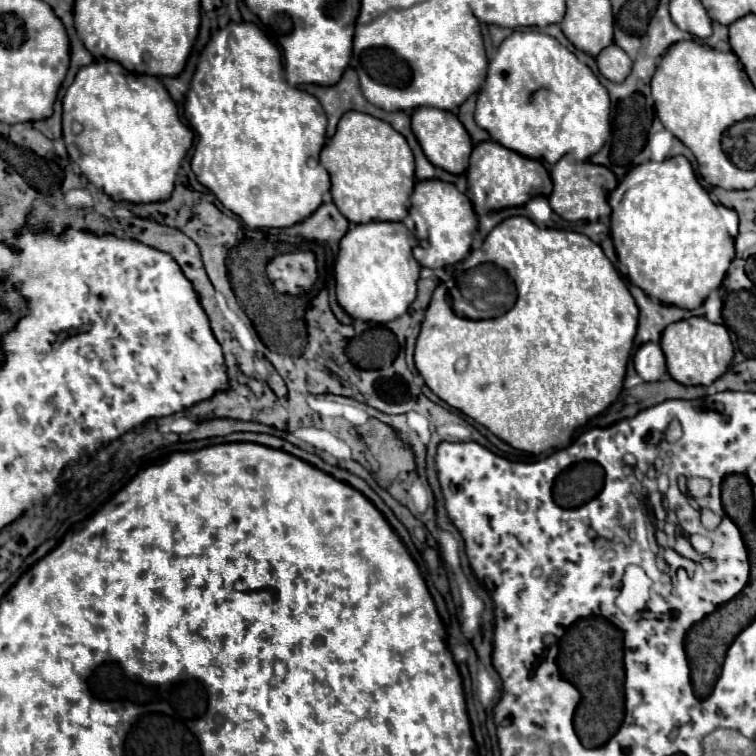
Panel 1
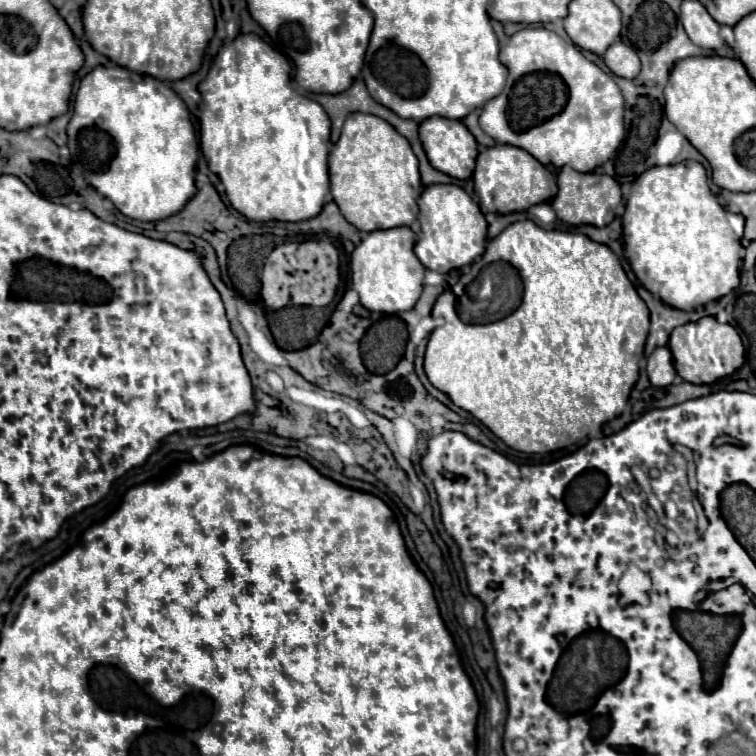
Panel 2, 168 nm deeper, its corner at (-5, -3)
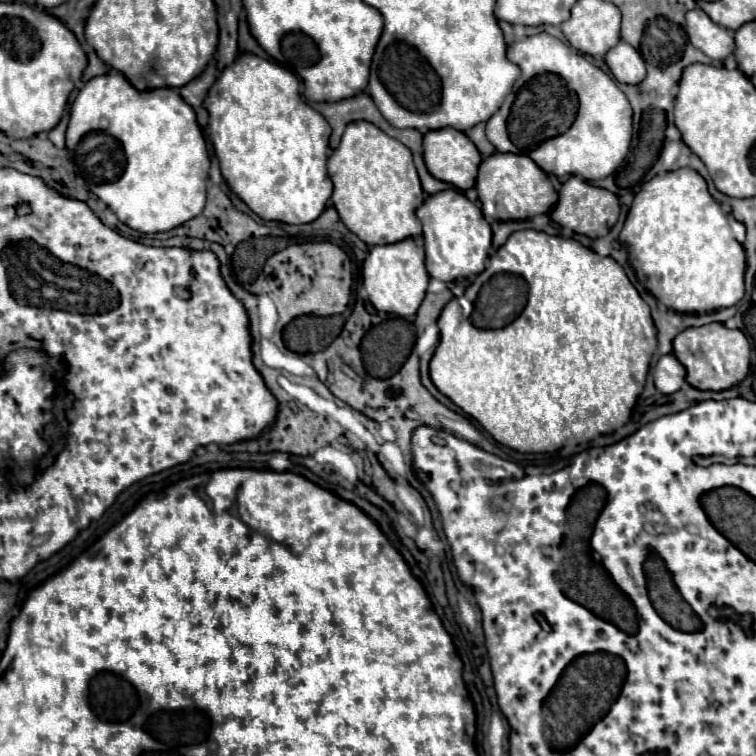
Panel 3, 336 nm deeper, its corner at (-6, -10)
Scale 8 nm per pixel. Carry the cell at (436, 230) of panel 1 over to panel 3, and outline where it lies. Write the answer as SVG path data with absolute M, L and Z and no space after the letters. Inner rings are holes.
M453 189L431 195L419 209L422 234L427 247L427 271L433 279L455 281L459 277L479 275L485 269L487 253L491 247L491 225L485 221L481 209L473 205L464 192L453 193Z

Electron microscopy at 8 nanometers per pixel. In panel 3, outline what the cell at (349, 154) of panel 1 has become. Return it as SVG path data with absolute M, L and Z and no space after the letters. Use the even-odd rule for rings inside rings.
M353 121L329 157L327 171L333 181L333 207L345 227L369 247L421 235L421 221L415 211L425 201L425 193L411 151L401 141L385 135L379 127L373 127L373 123Z

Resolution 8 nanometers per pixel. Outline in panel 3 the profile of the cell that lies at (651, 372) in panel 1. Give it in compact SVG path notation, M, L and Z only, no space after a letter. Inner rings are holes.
M673 353L663 355L655 365L653 379L655 379L655 387L661 393L667 393L667 395L675 393L685 383L685 367L677 361Z

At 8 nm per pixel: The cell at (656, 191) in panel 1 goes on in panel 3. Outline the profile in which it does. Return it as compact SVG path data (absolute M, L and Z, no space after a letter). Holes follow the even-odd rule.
M685 167L647 181L633 199L623 231L625 235L619 235L619 241L629 251L629 261L637 273L639 283L645 289L649 289L665 307L681 313L699 313L725 309L743 299L745 295L743 242L746 228L732 214L721 211L721 205L709 195L707 183L697 171Z

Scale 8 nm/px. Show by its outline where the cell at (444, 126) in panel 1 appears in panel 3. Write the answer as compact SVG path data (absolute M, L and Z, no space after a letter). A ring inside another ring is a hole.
M451 127L425 133L423 135L423 157L425 157L425 165L427 165L429 173L435 179L451 183L461 191L467 191L475 185L477 169L481 163L481 153L477 151L477 147L469 141L469 137L465 133L451 129Z

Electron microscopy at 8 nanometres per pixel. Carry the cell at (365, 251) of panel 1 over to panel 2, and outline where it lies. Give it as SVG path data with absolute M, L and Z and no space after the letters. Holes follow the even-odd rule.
M408 226L374 230L362 236L360 244L350 256L352 288L360 296L360 304L370 312L398 314L412 310L422 294L422 280L426 268L414 254L416 234Z

